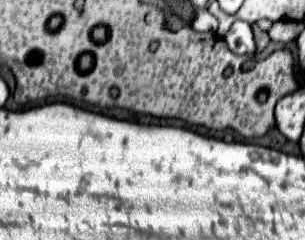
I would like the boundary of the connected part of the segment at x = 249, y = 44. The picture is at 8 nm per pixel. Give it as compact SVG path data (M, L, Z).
M234 21L230 31L224 37L228 49L236 55L254 55L256 53L256 41L250 23L246 21Z

